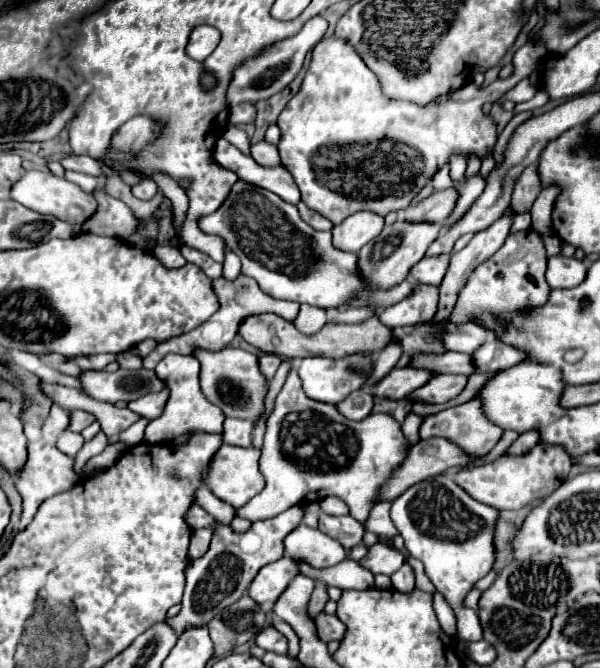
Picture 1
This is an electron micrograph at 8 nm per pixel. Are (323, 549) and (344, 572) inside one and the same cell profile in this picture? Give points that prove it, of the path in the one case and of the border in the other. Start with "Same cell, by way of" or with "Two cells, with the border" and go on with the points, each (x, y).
Two cells, with the border (299, 562), (307, 562), (311, 567), (314, 567), (315, 569), (326, 569), (338, 565), (339, 563), (341, 563), (341, 561), (346, 560), (348, 556)

